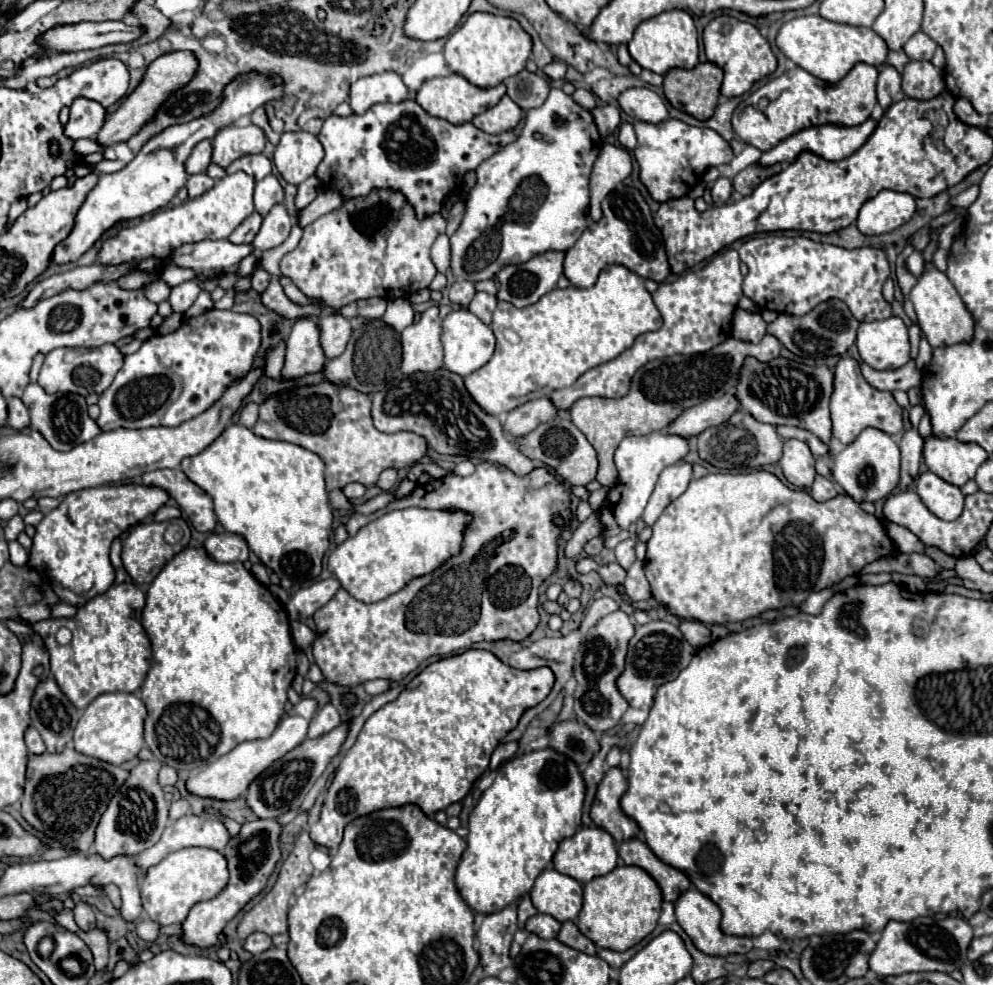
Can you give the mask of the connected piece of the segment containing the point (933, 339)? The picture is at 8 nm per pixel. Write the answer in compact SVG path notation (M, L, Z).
M933 264L925 266L923 276L917 280L917 284L913 286L913 290L909 294L909 300L913 302L919 326L933 348L945 348L945 346L973 340L973 332L975 332L973 314L967 310L967 306L959 298L957 290L949 282L949 278L943 272L939 272Z

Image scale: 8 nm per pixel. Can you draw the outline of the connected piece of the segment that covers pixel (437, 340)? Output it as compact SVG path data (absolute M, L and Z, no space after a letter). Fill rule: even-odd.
M427 308L417 324L407 326L401 332L403 346L403 374L435 372L443 368L443 346L441 346L441 318L439 308Z

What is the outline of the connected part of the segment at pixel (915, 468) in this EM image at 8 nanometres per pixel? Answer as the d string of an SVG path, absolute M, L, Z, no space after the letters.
M909 428L899 438L899 448L901 448L901 484L899 488L907 492L911 490L913 480L919 476L919 462L923 454L923 438L919 436L917 428Z

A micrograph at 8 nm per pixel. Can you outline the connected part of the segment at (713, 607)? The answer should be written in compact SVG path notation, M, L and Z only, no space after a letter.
M755 470L749 474L707 474L699 480L691 480L687 492L681 494L675 502L671 502L653 526L653 536L647 542L645 574L647 574L647 580L651 584L651 594L661 608L665 608L669 614L673 614L681 620L697 620L697 622L703 622L707 626L713 626L713 624L741 622L741 620L747 620L753 616L761 616L763 612L773 610L773 608L801 606L809 598L809 594L831 588L847 576L857 576L863 566L867 566L879 558L889 558L889 556L897 556L897 546L887 536L883 522L877 516L863 512L861 506L853 498L849 498L847 494L839 494L827 502L815 502L809 492L791 490L771 472Z

